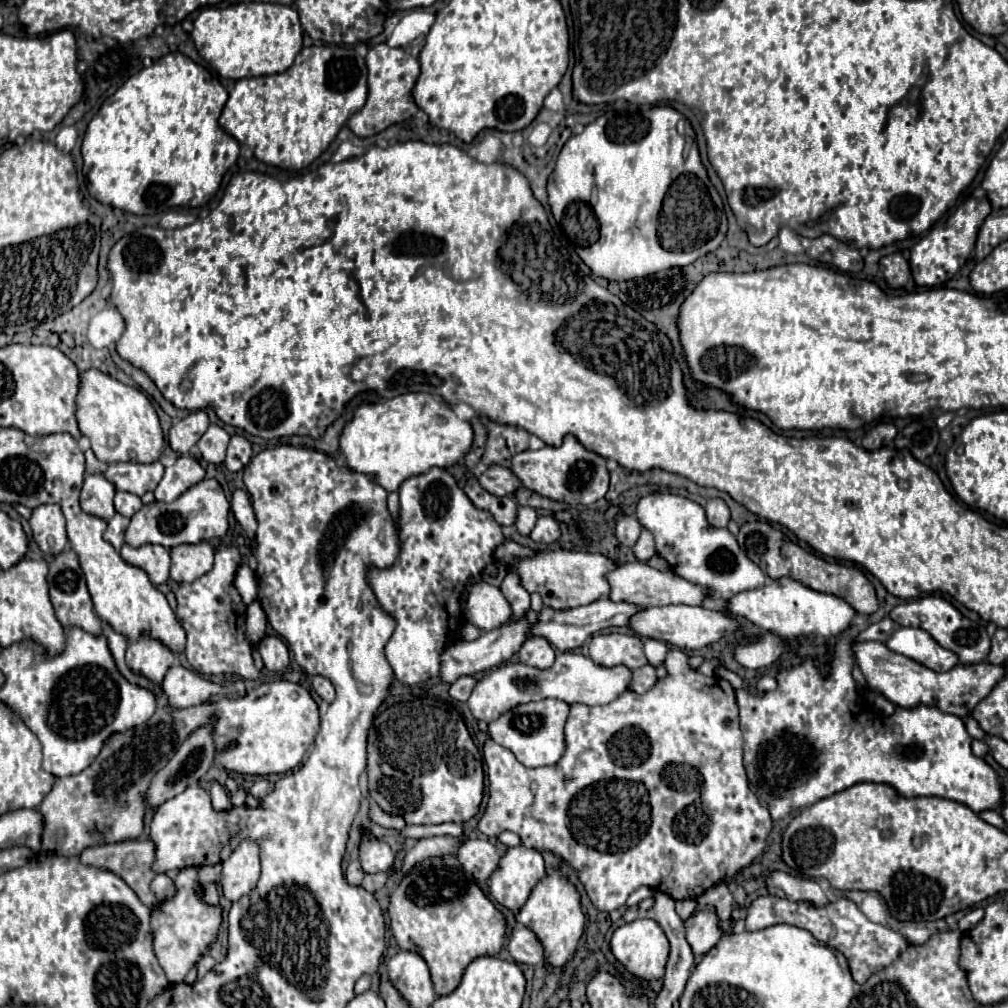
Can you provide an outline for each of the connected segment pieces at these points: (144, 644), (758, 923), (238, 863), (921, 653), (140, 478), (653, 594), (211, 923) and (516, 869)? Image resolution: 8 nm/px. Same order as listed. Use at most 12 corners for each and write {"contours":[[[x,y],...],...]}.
{"contours":[[[151,637],[127,647],[127,667],[161,683],[175,655]],[[773,895],[751,901],[747,931],[807,929],[841,951],[861,985],[909,941],[851,899],[823,907]],[[243,841],[223,861],[221,893],[239,901],[259,881],[259,847]],[[899,627],[885,645],[933,671],[957,653],[919,627]],[[159,461],[111,463],[103,477],[141,497],[163,477]],[[647,563],[607,575],[611,601],[701,605],[711,589]],[[197,869],[151,911],[153,949],[181,983],[213,945],[221,907],[207,905]],[[509,847],[489,891],[517,913],[547,869],[539,851]]]}

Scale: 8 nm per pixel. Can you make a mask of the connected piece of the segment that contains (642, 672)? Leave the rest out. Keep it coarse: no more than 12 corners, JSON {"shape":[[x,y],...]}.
{"shape":[[655,667],[633,673],[631,689],[647,693],[657,683]]}

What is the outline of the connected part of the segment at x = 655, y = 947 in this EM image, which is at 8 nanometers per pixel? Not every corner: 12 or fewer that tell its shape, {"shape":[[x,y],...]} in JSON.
{"shape":[[655,919],[613,931],[611,951],[629,973],[659,979],[669,941]]}

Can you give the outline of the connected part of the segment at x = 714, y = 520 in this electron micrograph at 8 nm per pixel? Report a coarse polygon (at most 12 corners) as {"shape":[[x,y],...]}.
{"shape":[[709,499],[705,511],[713,527],[727,527],[729,507],[723,499]]}

